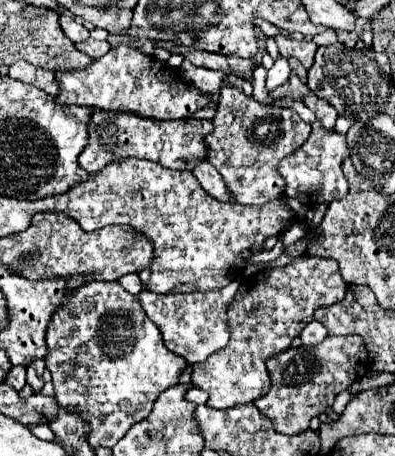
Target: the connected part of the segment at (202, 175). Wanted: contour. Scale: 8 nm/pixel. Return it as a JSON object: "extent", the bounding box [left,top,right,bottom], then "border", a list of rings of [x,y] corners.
{"extent":[193,161,235,201],"border":[[[203,161],[199,163],[195,169],[193,169],[193,175],[197,177],[197,181],[201,183],[201,187],[215,199],[219,201],[235,201],[231,191],[227,189],[221,173],[209,163],[209,161]]]}

